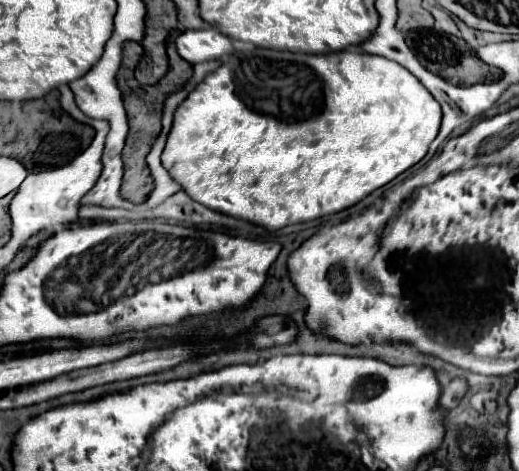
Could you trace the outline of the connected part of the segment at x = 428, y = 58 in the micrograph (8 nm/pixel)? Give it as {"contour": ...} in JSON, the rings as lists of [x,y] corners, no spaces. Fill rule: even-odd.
{"contour":[[[417,28],[409,34],[405,34],[405,42],[407,42],[409,48],[415,48],[417,58],[421,60],[421,64],[429,72],[439,74],[441,78],[445,78],[451,84],[469,86],[469,84],[477,84],[477,82],[495,82],[495,80],[501,78],[501,70],[491,68],[485,62],[481,64],[481,60],[475,56],[473,48],[463,38],[457,38],[457,36],[451,36],[451,34],[439,34],[433,28]],[[411,40],[417,40],[417,42],[411,42]]]}

